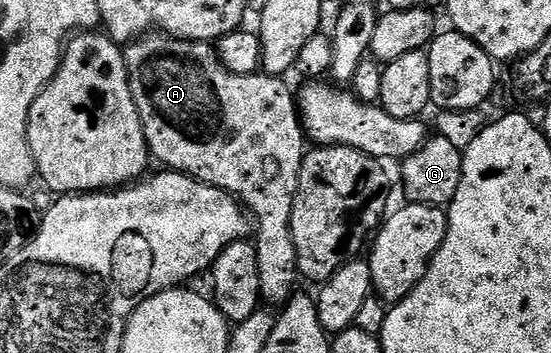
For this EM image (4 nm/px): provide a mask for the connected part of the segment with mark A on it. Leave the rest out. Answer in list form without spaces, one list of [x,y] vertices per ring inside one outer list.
[[[146,34],[134,39],[124,53],[131,94],[143,122],[143,134],[152,159],[156,163],[158,160],[166,169],[183,172],[216,188],[224,188],[237,197],[255,220],[257,215],[255,243],[261,299],[269,306],[288,304],[298,291],[299,273],[297,251],[291,234],[291,214],[293,199],[297,197],[301,163],[307,151],[307,137],[295,92],[284,84],[286,81],[280,76],[231,74],[231,70],[221,65],[216,47],[204,40],[177,40],[164,34]]]

